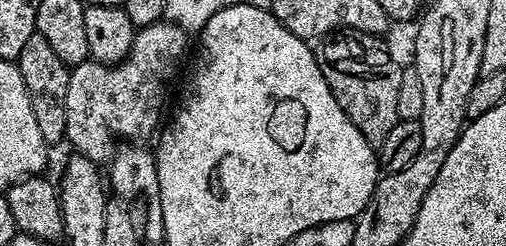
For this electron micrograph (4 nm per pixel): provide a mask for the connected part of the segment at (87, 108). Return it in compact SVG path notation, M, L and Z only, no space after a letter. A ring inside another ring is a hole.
M164 19L147 26L145 32L136 32L133 47L124 61L102 65L99 61L88 59L74 66L69 75L69 91L65 91L66 140L71 141L75 148L72 150L78 156L88 157L96 163L107 163L110 162L117 143L139 143L144 140L142 137L149 136L151 132L154 134L164 120L163 104L167 101L167 88L179 73L179 64L187 53L187 41L189 35L184 29Z

